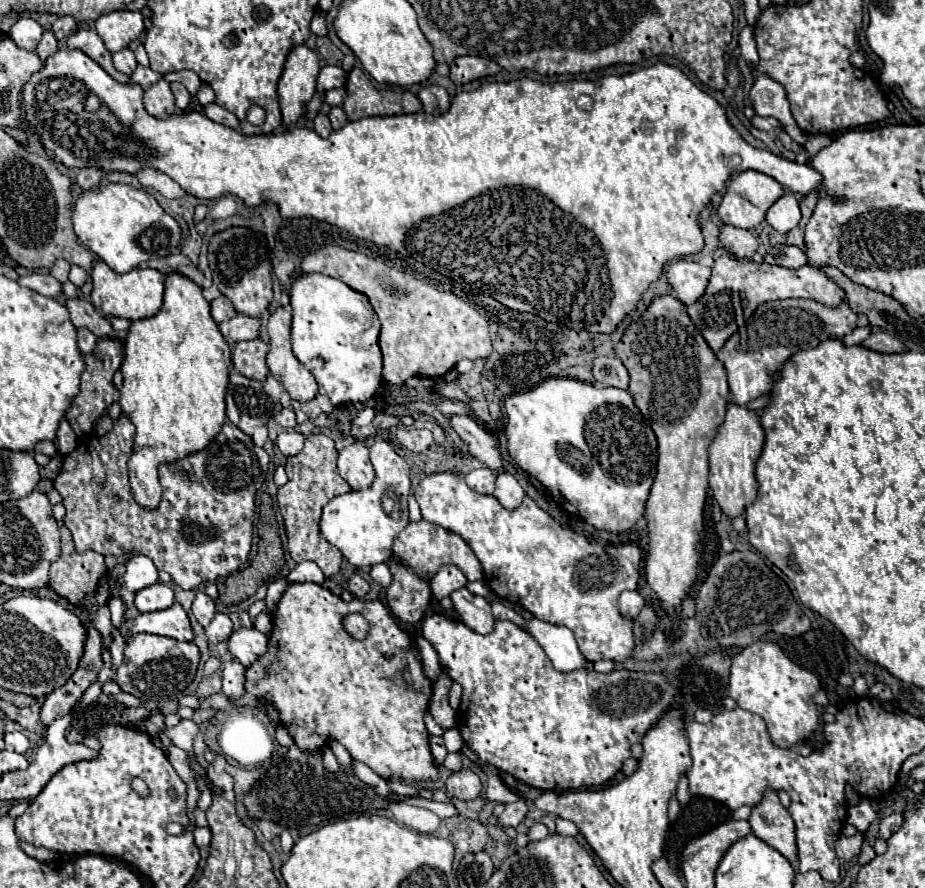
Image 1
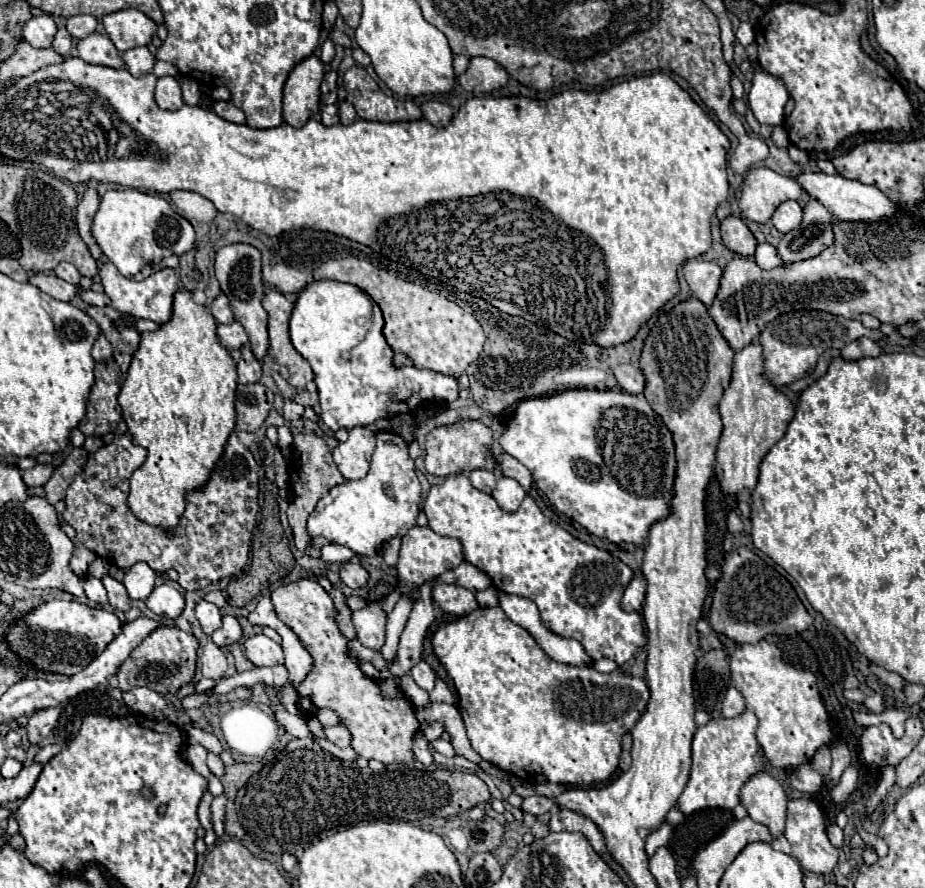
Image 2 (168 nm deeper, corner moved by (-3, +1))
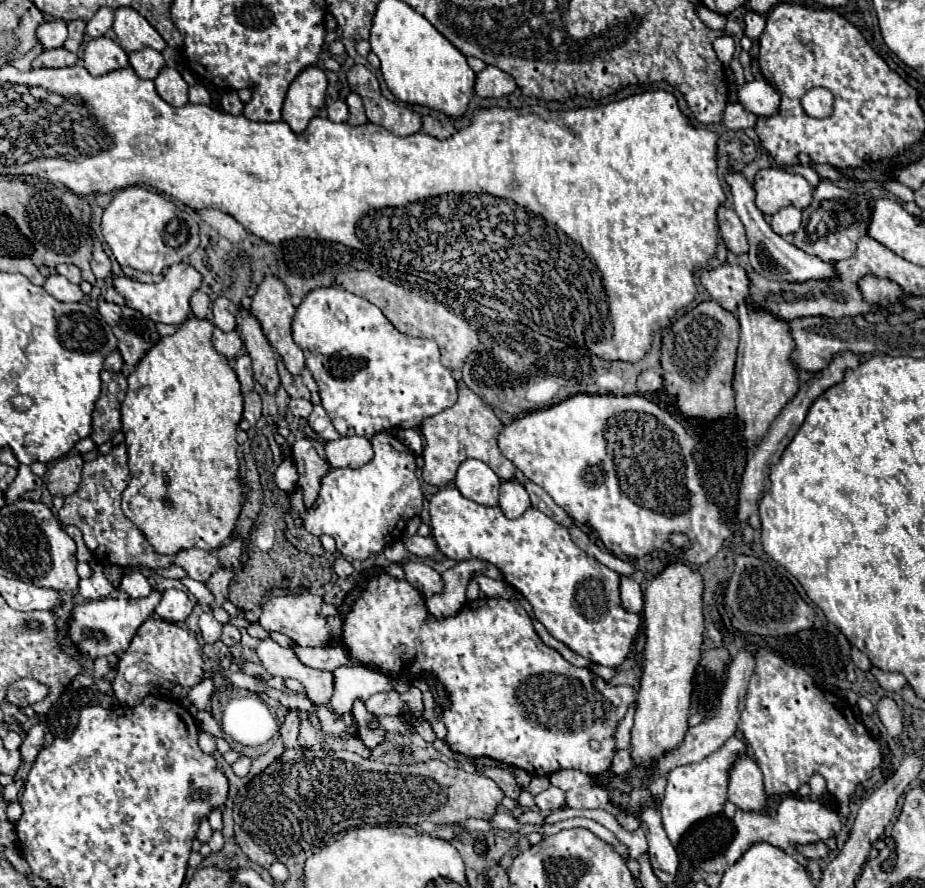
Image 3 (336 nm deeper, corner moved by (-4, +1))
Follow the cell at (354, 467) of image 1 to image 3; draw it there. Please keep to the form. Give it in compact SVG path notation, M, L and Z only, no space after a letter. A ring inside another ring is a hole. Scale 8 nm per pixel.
M341 437L339 441L329 441L325 445L327 461L333 469L343 467L363 467L373 459L373 447L367 437Z

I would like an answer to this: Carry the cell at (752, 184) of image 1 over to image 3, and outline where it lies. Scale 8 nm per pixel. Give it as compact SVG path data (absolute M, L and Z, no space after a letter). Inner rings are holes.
M761 169L753 181L755 205L763 215L775 215L779 209L793 205L805 209L811 203L813 187L801 177L777 169Z

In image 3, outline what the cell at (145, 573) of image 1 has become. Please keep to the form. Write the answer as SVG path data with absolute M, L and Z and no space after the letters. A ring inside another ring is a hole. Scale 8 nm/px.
M137 571L137 573L125 575L125 577L121 579L121 589L123 589L129 597L139 599L139 597L147 597L153 587L151 587L149 579L147 579L143 573Z

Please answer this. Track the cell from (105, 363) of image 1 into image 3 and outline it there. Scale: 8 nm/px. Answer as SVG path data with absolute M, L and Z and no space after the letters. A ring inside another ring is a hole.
M101 373L103 389L101 395L95 403L93 411L93 433L91 439L97 445L103 445L109 441L117 431L121 431L121 401L125 399L127 393L127 379L123 373Z

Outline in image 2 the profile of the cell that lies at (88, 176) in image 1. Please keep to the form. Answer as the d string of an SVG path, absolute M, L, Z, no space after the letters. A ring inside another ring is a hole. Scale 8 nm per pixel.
M88 187L88 191L84 193L82 201L78 203L78 213L76 213L78 233L80 233L80 237L84 239L84 243L88 245L90 255L92 255L96 261L100 261L102 249L100 249L98 243L94 241L90 229L92 229L92 219L94 219L94 213L98 211L98 205L100 205L100 197L98 197L96 189L94 189L94 187Z

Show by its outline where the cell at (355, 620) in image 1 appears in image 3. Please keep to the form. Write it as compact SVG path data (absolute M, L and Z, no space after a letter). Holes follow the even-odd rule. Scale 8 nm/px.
M391 575L373 577L369 581L367 589L361 593L361 597L355 601L355 605L351 607L351 611L345 617L343 645L365 667L377 669L385 675L393 675L393 677L399 677L399 679L413 679L415 675L421 675L421 673L435 673L439 677L439 681L445 685L445 689L451 697L451 709L443 711L443 723L447 727L447 745L449 745L449 749L453 753L461 753L465 757L491 757L491 759L503 761L511 767L519 767L519 769L527 771L531 777L549 777L551 773L557 773L561 769L577 769L577 771L581 771L585 775L593 775L593 777L609 771L611 759L615 755L615 727L619 727L619 719L623 719L623 715L627 713L627 707L631 703L635 703L635 697L637 697L637 691L633 687L611 685L605 679L601 679L599 675L595 675L591 669L579 669L579 667L571 665L569 661L565 661L555 649L543 645L543 641L539 639L539 635L535 633L535 629L531 625L531 619L529 619L527 611L523 609L523 605L517 599L505 601L505 599L485 597L485 599L465 603L465 607L453 617L435 619L425 611L423 595L417 589L413 589L407 581L397 581Z

